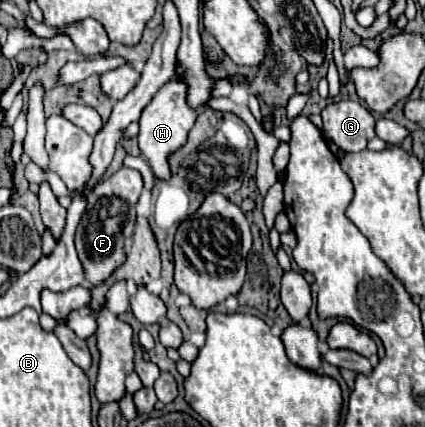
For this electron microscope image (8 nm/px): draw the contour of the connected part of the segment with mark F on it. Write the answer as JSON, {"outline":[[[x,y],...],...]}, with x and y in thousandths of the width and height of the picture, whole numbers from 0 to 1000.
{"outline":[[[82,382],[59,386],[59,415],[68,429],[92,429],[92,424],[101,424],[101,415],[111,415],[111,424],[120,429],[125,452],[134,461],[144,461],[144,457],[172,461],[181,452],[200,457],[205,485],[195,499],[195,518],[186,522],[181,546],[176,546],[176,583],[181,583],[181,597],[191,607],[200,653],[209,658],[209,667],[247,663],[261,649],[261,639],[294,616],[299,583],[308,578],[308,555],[318,541],[318,513],[322,513],[318,480],[327,471],[332,443],[336,443],[332,405],[318,396],[304,396],[304,391],[285,391],[275,405],[261,410],[261,419],[228,429],[214,447],[205,447],[205,443],[158,447],[153,429],[139,419],[134,405],[120,405],[120,400],[101,405],[101,396],[92,396]]]}

